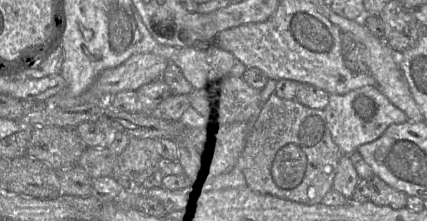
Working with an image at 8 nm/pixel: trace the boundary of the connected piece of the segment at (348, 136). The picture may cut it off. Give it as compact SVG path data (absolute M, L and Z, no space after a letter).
M364 86L347 94L331 94L324 109L333 141L344 155L357 152L359 146L377 140L392 124L408 121L406 114L394 106L377 86Z

